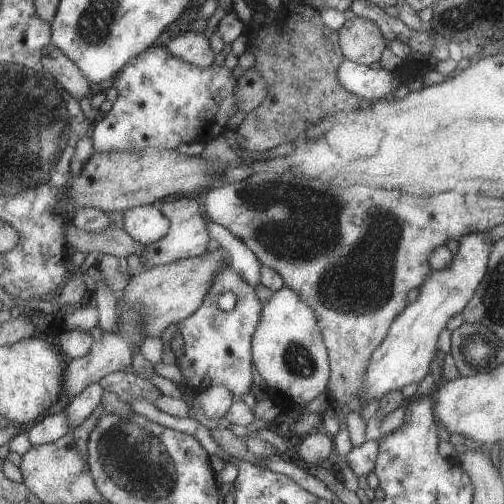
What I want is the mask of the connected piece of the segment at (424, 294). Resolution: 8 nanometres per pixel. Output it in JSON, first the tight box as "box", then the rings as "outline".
{"box":[360,231,494,404],"outline":[[[470,231],[462,235],[456,254],[450,264],[443,269],[433,269],[419,286],[416,301],[408,303],[402,314],[394,320],[382,344],[373,352],[368,363],[365,385],[360,396],[365,404],[380,400],[387,392],[401,389],[410,383],[419,383],[431,370],[431,362],[438,353],[439,336],[446,322],[461,314],[480,286],[488,270],[489,256],[494,244],[490,235],[480,231]]]}

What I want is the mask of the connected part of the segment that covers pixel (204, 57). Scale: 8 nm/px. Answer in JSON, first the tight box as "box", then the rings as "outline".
{"box":[166,31,214,68],"outline":[[[187,31],[171,40],[166,47],[174,56],[206,68],[214,62],[214,50],[205,34]]]}

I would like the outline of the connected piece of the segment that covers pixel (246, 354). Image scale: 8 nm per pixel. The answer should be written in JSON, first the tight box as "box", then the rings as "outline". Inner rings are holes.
{"box":[177,265,263,399],"outline":[[[227,265],[220,274],[217,274],[202,306],[199,306],[198,310],[188,318],[177,322],[178,330],[184,339],[184,355],[179,364],[184,380],[180,386],[184,386],[187,393],[199,393],[211,386],[225,386],[236,399],[240,399],[241,396],[250,392],[252,368],[254,368],[252,367],[251,344],[254,331],[260,322],[262,309],[263,302],[256,297],[253,286],[248,284],[230,265]],[[225,292],[233,292],[236,296],[236,304],[230,311],[223,311],[218,307],[218,298]]]}

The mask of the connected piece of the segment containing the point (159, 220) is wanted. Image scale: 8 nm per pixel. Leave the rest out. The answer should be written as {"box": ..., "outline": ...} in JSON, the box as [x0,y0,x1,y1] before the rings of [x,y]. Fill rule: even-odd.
{"box":[124,204,171,247],"outline":[[[153,204],[137,206],[124,213],[124,229],[145,247],[164,238],[171,225],[162,211]]]}

